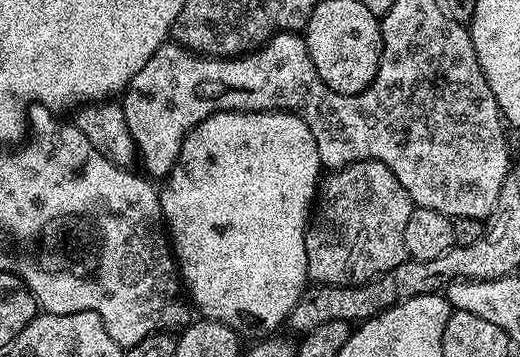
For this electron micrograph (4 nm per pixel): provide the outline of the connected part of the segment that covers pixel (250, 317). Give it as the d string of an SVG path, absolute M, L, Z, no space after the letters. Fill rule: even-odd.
M279 110L274 112L217 112L215 116L210 116L196 125L185 136L180 159L176 161L172 171L166 177L168 185L160 192L160 210L164 214L165 225L170 226L170 247L178 265L179 275L182 277L183 287L190 300L190 295L192 295L191 303L193 305L196 303L200 307L201 317L217 320L237 330L261 328L264 331L261 333L272 334L279 329L276 327L295 310L296 303L299 302L300 295L304 292L304 284L309 283L304 233L321 176L322 165L318 137L314 129L299 114L289 114Z

